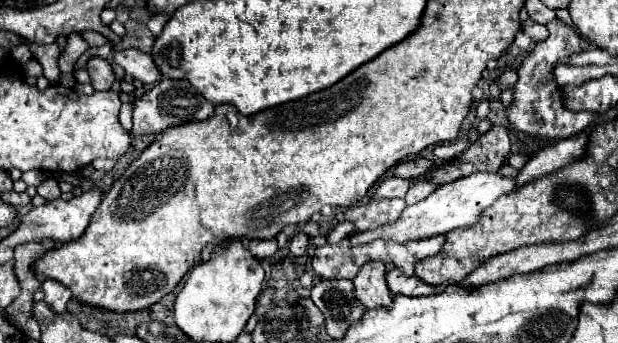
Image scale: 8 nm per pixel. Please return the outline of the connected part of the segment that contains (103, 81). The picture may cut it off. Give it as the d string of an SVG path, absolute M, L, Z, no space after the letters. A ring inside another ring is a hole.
M92 56L88 60L86 68L88 68L88 74L90 74L94 90L110 90L112 82L114 82L114 72L112 72L112 66L110 66L108 60Z

